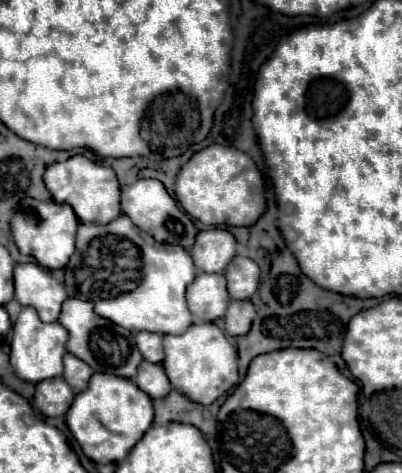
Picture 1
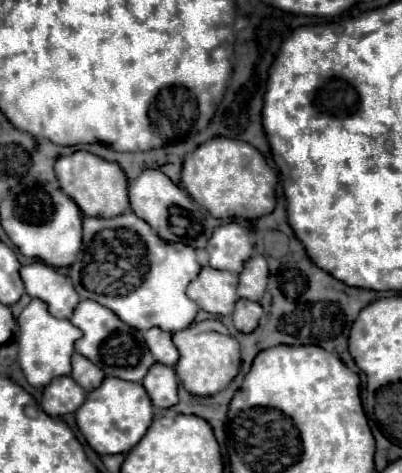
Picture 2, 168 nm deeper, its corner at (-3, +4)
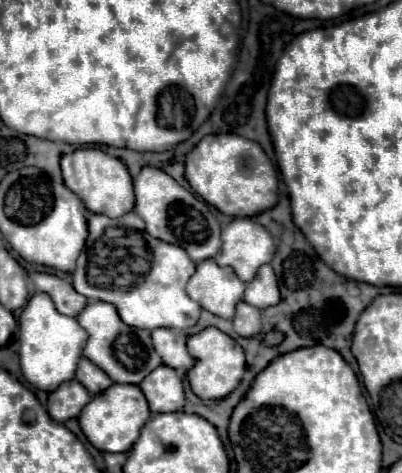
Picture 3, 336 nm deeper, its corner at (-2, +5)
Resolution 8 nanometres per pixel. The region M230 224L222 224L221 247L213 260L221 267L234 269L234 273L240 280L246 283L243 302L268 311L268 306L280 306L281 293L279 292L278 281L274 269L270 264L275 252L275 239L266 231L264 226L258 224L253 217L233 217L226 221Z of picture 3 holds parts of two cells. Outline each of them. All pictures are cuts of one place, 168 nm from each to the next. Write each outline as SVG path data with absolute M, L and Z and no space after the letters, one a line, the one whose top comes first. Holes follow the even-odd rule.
M233 217L226 222L230 222L230 224L225 224L225 222L222 224L221 247L217 255L213 256L213 260L221 267L234 269L236 276L244 283L251 282L256 271L258 271L258 267L270 263L273 259L273 252L277 248L275 239L253 217Z
M270 263L262 264L251 282L246 283L243 302L268 311L268 306L280 306L281 293L274 269Z

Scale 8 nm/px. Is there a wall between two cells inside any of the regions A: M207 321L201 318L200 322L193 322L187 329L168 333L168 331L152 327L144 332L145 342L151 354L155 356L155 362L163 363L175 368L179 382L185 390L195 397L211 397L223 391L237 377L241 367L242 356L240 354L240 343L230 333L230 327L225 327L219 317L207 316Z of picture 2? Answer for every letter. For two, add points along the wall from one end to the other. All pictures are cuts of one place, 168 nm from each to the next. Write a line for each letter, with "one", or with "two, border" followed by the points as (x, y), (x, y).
A: two, border (172, 334), (171, 337), (179, 354), (175, 367)

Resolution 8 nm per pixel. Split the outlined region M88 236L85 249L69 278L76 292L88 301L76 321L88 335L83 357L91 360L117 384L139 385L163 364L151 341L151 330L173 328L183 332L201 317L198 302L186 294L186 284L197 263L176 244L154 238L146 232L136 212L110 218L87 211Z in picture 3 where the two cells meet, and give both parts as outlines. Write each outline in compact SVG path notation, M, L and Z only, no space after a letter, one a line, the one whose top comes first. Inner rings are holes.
M87 211L85 218L89 232L85 249L79 254L74 273L69 274L76 292L82 293L82 296L91 301L113 304L120 319L134 328L148 331L156 328L173 328L174 331L183 332L196 325L203 308L186 294L186 284L193 276L197 263L187 256L186 251L176 244L163 242L151 236L146 232L144 220L133 211L118 218Z
M88 301L76 321L88 335L83 357L91 360L117 384L139 385L154 369L163 364L151 341L151 331L125 324L116 307L109 302Z

